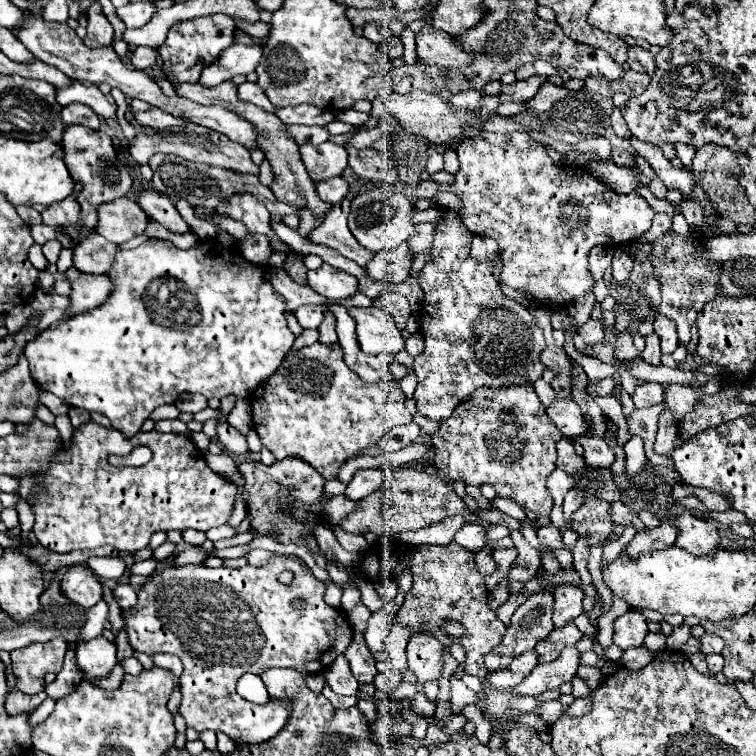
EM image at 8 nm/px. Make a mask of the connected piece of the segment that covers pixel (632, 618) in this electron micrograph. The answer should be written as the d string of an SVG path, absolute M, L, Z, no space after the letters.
M628 609L622 617L618 617L614 621L614 643L626 651L628 647L638 647L644 643L644 637L648 633L648 625L646 625L646 617L636 611L636 609Z

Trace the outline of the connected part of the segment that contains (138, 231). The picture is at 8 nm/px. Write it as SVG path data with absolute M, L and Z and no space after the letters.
M120 197L98 207L96 231L108 241L120 245L132 237L144 235L150 219L144 215L142 207L130 197Z

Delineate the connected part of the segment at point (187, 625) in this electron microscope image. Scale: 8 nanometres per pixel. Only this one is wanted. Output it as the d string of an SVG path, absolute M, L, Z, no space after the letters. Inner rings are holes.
M272 557L264 567L242 567L242 569L210 569L204 565L184 565L178 569L166 567L156 571L148 583L142 585L138 601L126 611L126 631L134 651L148 655L172 653L182 659L182 703L178 707L186 725L196 731L222 731L236 745L242 743L264 743L272 739L288 721L290 711L284 701L270 699L266 705L256 705L242 699L236 693L236 681L244 673L264 673L270 667L290 667L300 673L324 671L332 661L344 653L352 639L352 627L340 609L324 603L326 585L318 581L302 563L286 557ZM282 571L292 571L294 579L290 585L278 581ZM290 601L306 601L304 611L294 611Z

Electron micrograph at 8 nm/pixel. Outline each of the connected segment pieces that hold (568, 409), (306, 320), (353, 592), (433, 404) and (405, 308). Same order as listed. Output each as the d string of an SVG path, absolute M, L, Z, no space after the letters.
M554 399L554 403L548 407L548 415L564 437L576 437L590 429L588 419L584 419L574 399Z
M302 305L294 311L294 315L302 325L302 329L318 329L320 323L324 321L324 313L320 305Z
M344 589L342 591L342 609L344 609L344 613L352 611L360 603L360 599L362 599L362 595L360 595L358 589Z
M450 211L446 221L436 231L430 261L416 277L424 291L424 303L420 313L420 333L424 337L424 351L414 361L414 373L418 377L414 399L418 403L418 411L432 421L448 419L454 413L456 405L462 403L478 387L502 387L512 383L516 385L526 383L526 379L534 383L544 373L544 365L540 363L540 351L544 349L542 331L536 327L532 315L524 305L502 295L492 275L492 261L478 263L470 257L468 247L470 231Z
M388 291L388 293L378 295L378 297L374 299L374 305L380 307L380 309L384 309L386 313L390 313L400 329L404 329L408 317L410 317L410 313L412 313L408 299L406 299L404 295L400 295L400 293L394 293L394 291Z

